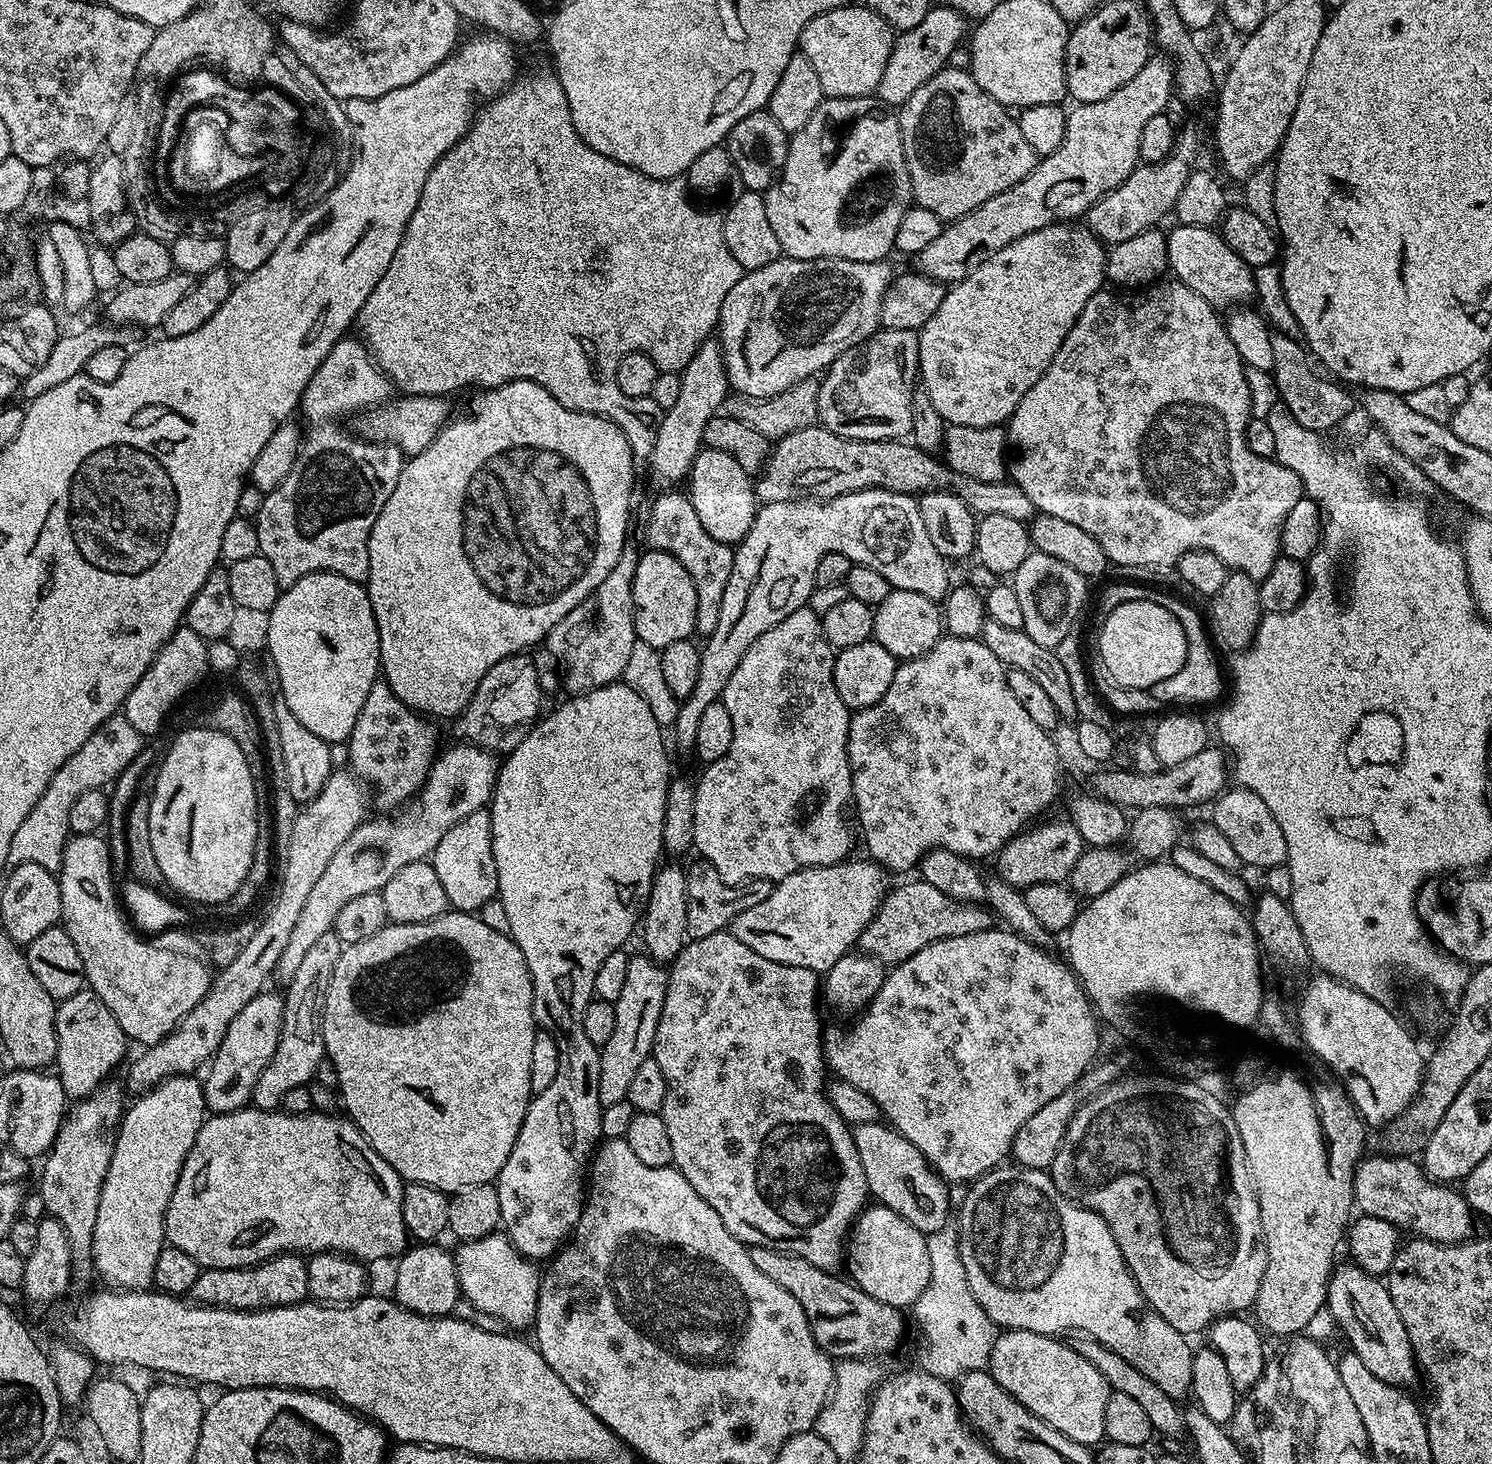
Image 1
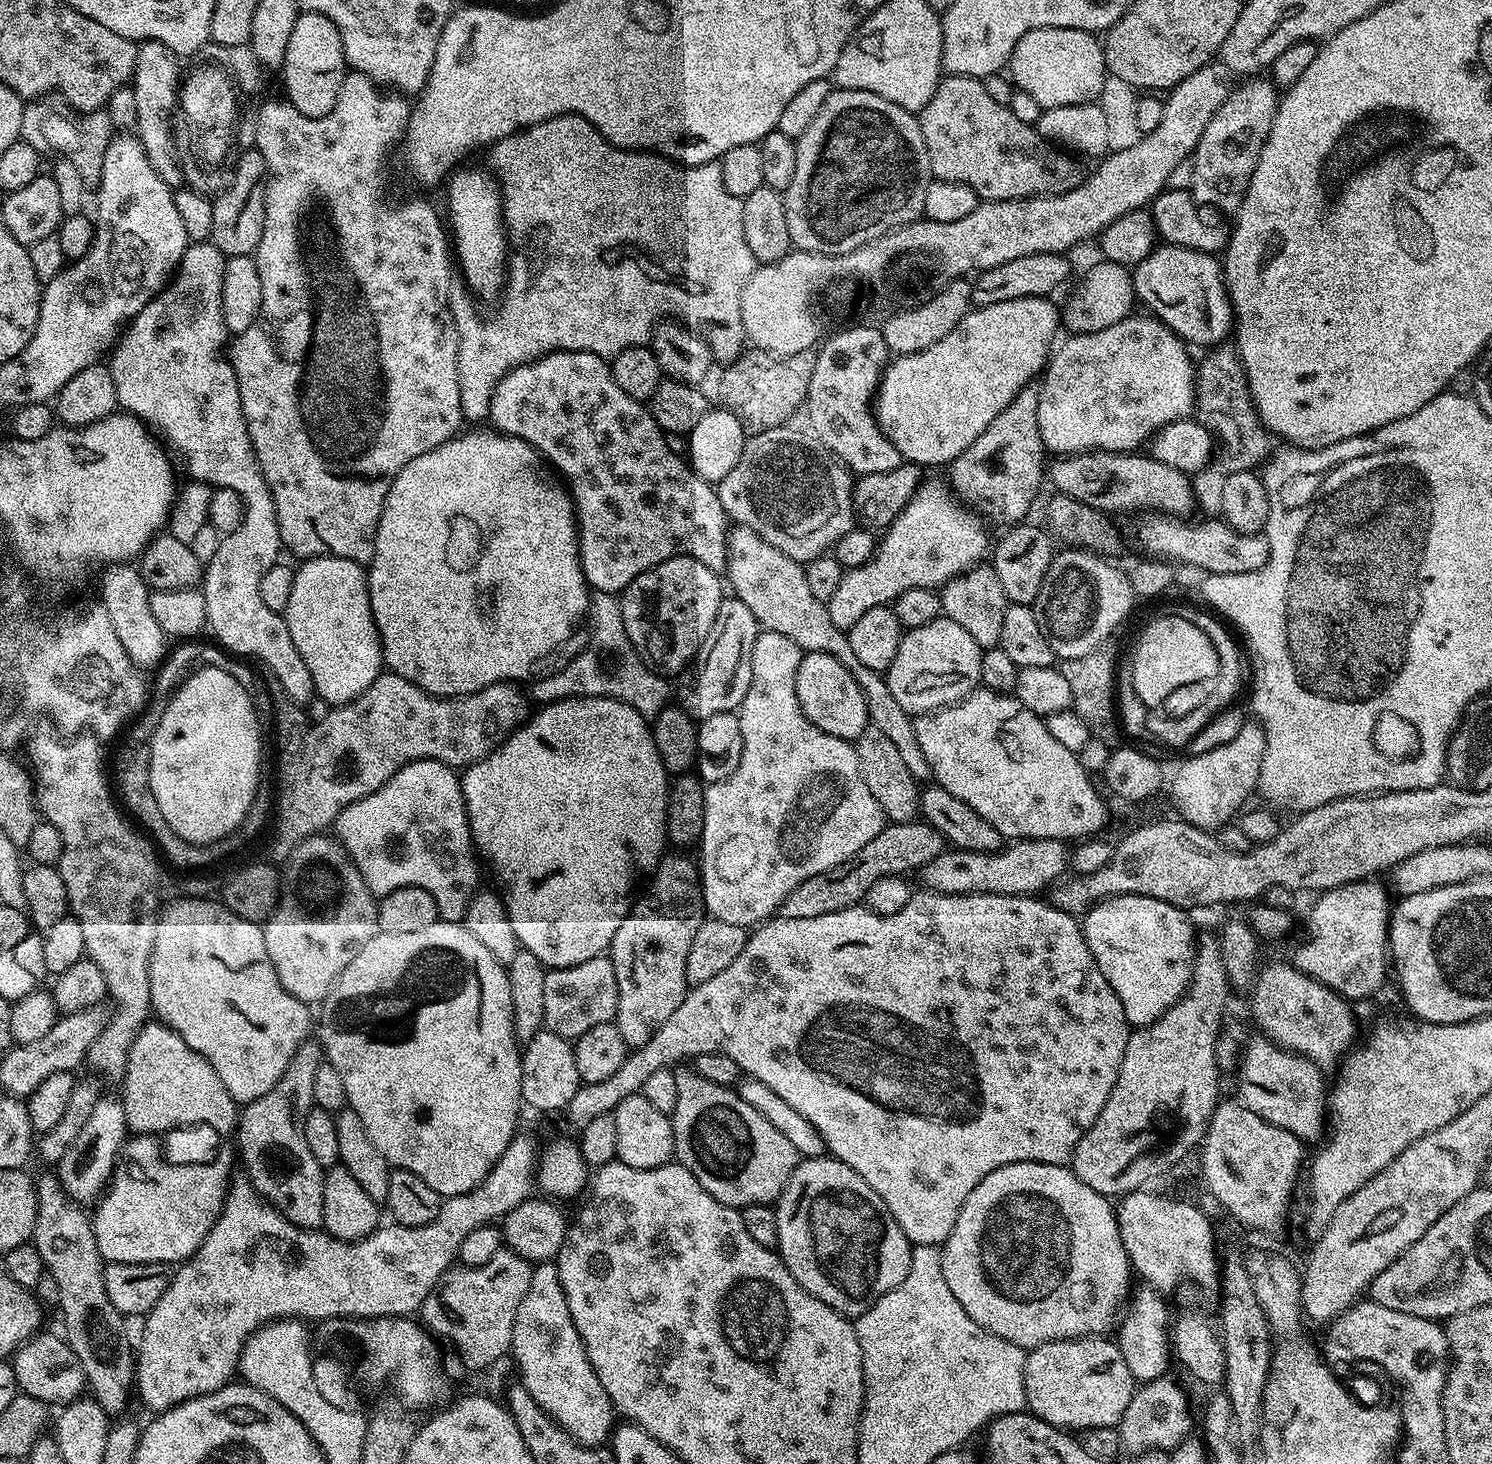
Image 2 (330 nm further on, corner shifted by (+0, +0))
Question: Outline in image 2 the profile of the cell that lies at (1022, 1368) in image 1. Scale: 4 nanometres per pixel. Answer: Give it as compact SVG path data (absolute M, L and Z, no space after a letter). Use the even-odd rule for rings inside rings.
M1100 1334L1081 1336L1079 1340L1050 1340L1031 1349L1027 1358L1024 1367L1027 1411L1061 1430L1117 1427L1138 1387L1115 1339Z

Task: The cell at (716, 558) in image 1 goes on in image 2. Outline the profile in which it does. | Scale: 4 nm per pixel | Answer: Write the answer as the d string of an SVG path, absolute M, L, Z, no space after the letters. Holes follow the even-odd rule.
M549 352L538 360L531 360L528 364L510 370L500 379L494 390L487 419L492 420L491 427L495 431L501 432L504 436L525 440L553 469L557 468L555 471L562 477L572 497L572 507L576 509L576 526L580 537L580 565L584 571L584 583L589 589L613 594L623 593L624 588L630 586L630 582L634 582L634 578L638 578L655 564L670 559L671 556L689 556L702 562L702 566L710 566L710 570L714 570L717 574L727 569L730 521L728 515L722 510L722 502L718 498L715 487L696 475L685 457L674 454L674 450L666 446L665 433L654 422L651 411L641 401L630 398L626 390L618 387L618 382L614 382L612 377L609 361L605 357L595 356L589 352Z

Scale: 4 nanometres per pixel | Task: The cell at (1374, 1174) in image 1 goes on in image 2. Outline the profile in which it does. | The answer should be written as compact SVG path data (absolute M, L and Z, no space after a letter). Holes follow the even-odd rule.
M1263 1034L1243 1045L1242 1055L1238 1060L1238 1073L1240 1072L1240 1096L1244 1107L1250 1109L1258 1118L1278 1126L1282 1130L1290 1130L1302 1142L1308 1140L1319 1141L1326 1132L1326 1080L1322 1077L1322 1070L1316 1064L1310 1062L1306 1057L1299 1056L1296 1052L1287 1052L1280 1048L1274 1041Z

